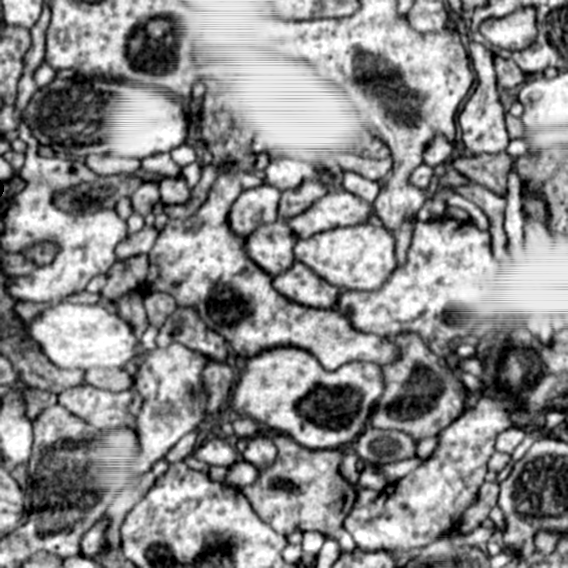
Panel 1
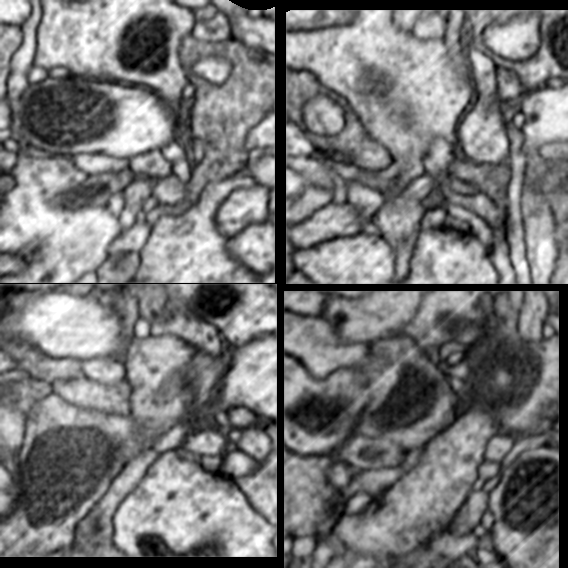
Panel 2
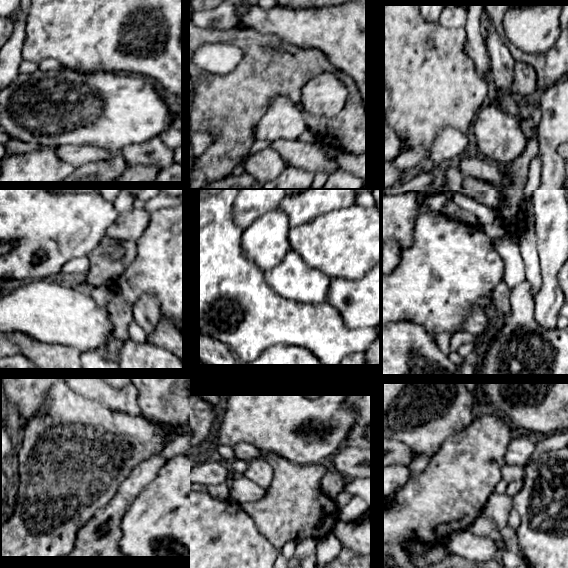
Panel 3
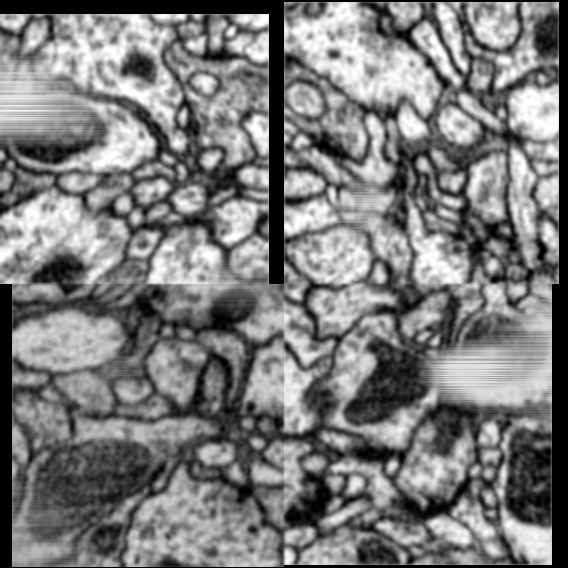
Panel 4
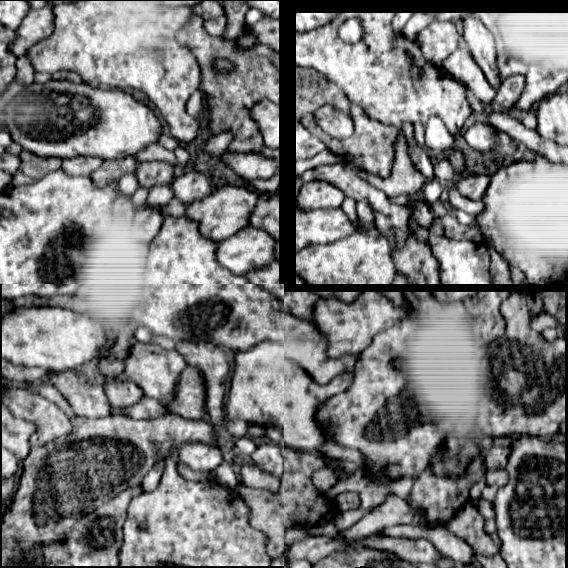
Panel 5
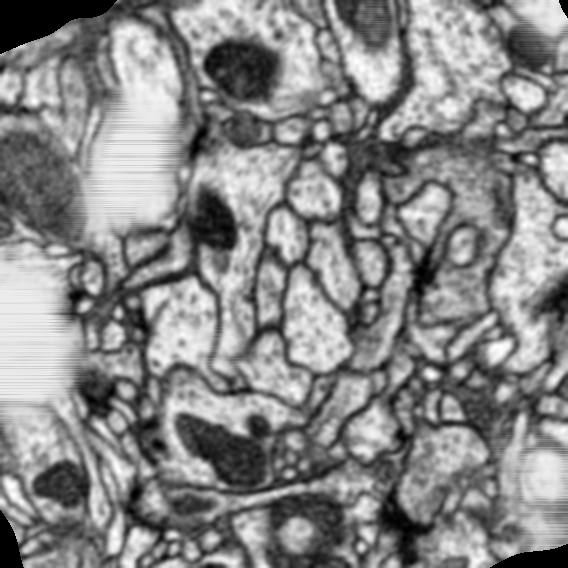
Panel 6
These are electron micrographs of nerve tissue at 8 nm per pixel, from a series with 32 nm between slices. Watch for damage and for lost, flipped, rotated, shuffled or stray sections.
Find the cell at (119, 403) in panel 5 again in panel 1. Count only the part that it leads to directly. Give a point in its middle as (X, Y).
(116, 380)

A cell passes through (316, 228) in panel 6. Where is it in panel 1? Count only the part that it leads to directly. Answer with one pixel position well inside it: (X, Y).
(337, 209)

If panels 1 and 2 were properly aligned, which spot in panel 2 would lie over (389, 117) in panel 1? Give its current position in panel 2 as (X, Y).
(391, 127)

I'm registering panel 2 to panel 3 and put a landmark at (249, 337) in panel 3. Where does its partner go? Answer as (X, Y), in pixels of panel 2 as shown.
(237, 321)

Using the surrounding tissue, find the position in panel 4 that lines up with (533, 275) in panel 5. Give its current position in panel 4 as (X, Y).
(508, 264)

